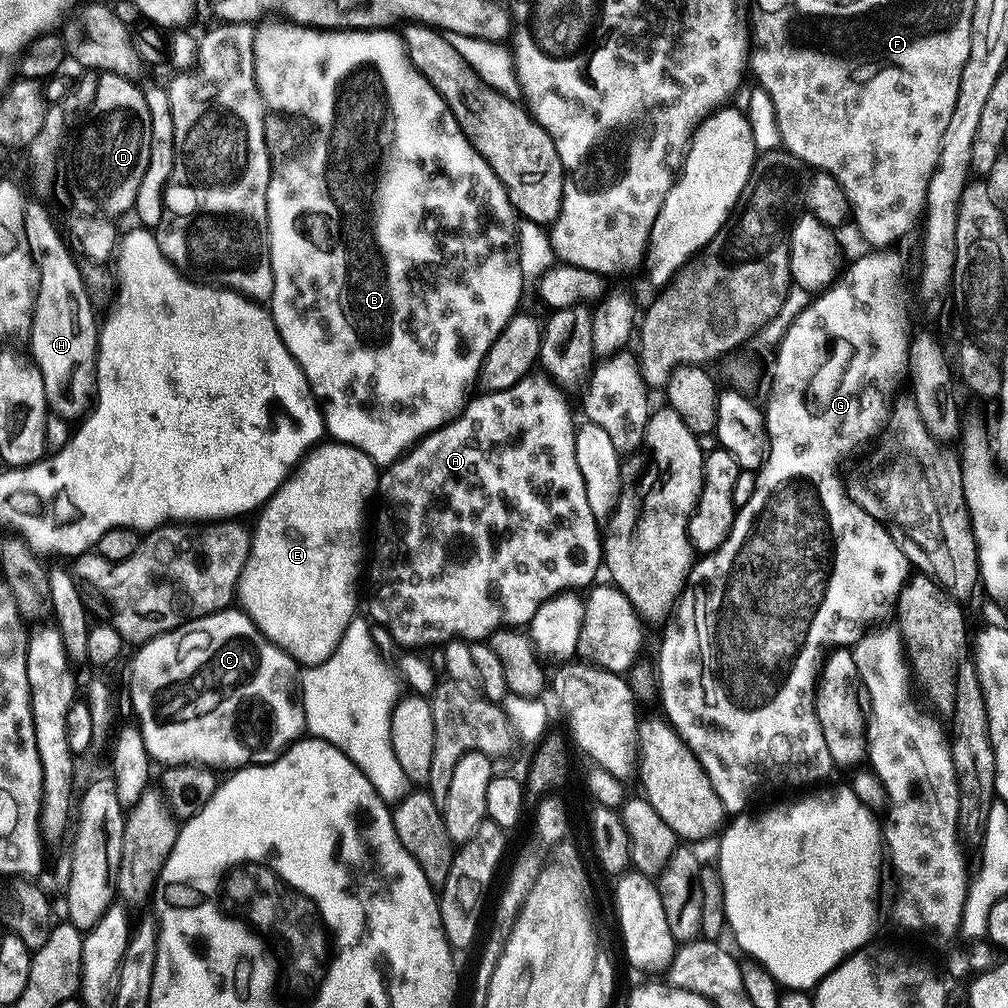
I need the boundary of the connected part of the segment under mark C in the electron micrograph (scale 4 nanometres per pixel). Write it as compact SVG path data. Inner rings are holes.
M225 610L215 612L209 616L203 616L176 628L173 632L167 632L148 640L135 649L132 661L128 664L128 696L132 699L132 708L136 711L134 717L142 738L146 742L146 750L153 761L161 765L171 766L174 764L205 764L213 770L228 768L235 770L243 768L253 762L257 764L272 764L290 745L296 743L305 735L304 710L298 703L294 685L298 680L298 665L291 656L287 656L276 644L272 644L256 628L256 624L242 610Z

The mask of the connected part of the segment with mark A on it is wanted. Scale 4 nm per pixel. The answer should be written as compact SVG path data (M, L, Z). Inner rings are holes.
M540 370L523 376L514 386L501 392L484 392L477 400L469 399L455 420L425 436L379 473L378 492L388 492L384 536L388 536L392 544L374 548L376 565L370 570L370 580L380 580L380 592L374 592L376 600L367 597L366 608L367 615L388 631L397 645L405 644L405 649L420 650L423 644L443 646L453 638L484 642L501 626L527 625L538 606L552 596L569 590L587 589L597 579L596 571L602 568L602 532L596 529L596 515L590 510L590 502L586 502L586 482L582 482L582 470L578 470L578 458L574 454L577 425L572 424L572 408L564 392L561 385Z

